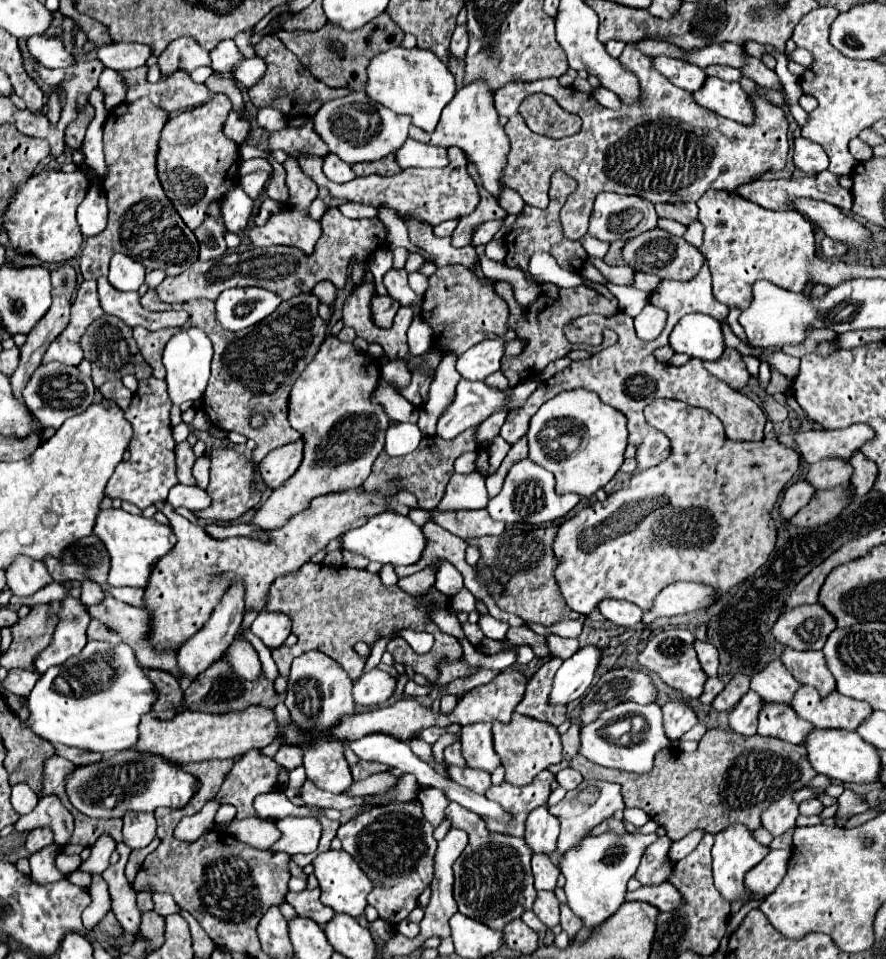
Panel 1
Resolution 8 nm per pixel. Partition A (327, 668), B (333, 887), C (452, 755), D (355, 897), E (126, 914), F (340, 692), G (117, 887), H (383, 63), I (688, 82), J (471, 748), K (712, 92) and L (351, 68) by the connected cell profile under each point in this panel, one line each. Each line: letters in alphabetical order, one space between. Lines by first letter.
A F
B D
C
E G
H
I
J
K
L

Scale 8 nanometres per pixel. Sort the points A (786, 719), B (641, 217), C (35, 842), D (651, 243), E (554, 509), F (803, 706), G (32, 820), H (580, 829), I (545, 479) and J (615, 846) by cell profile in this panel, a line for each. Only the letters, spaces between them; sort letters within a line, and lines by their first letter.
A
B
C
D
E I
F
G
H
J

